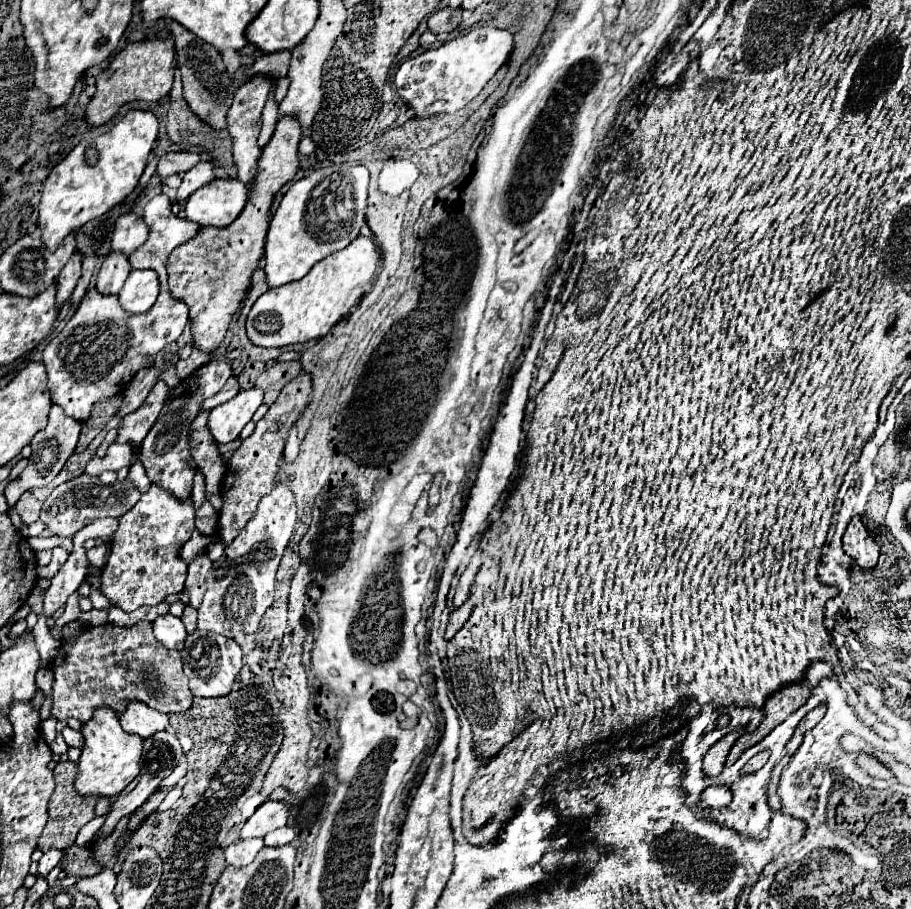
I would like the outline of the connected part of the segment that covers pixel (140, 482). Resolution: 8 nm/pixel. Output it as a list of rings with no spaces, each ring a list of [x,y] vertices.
[[[139,458],[129,466],[129,474],[127,474],[127,480],[139,490],[139,492],[145,492],[149,488],[149,478],[143,470],[143,464],[139,462]]]

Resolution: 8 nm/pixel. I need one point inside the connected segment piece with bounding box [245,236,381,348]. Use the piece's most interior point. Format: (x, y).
(301, 311)

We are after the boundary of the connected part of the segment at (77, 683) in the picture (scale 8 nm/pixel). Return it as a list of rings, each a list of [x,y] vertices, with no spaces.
[[[143,620],[131,628],[119,628],[115,624],[101,624],[101,626],[87,626],[81,630],[79,636],[67,638],[73,642],[63,642],[59,648],[57,658],[51,662],[53,672],[53,686],[51,686],[51,718],[65,722],[67,718],[77,718],[87,722],[97,706],[113,708],[121,714],[129,702],[147,702],[151,708],[159,712],[187,712],[191,708],[193,694],[187,686],[187,676],[183,674],[181,656],[175,650],[167,650],[155,636],[153,624]]]

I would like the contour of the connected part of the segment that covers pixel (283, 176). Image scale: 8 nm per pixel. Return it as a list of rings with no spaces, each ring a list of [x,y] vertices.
[[[279,118],[275,132],[257,162],[255,182],[239,218],[225,228],[201,228],[195,238],[177,246],[167,260],[169,290],[175,298],[189,306],[193,340],[203,352],[211,352],[215,346],[219,346],[241,298],[245,296],[245,290],[251,284],[251,274],[259,266],[259,258],[263,254],[269,226],[267,212],[273,202],[273,194],[285,182],[289,182],[299,168],[299,140],[299,122],[295,122],[295,118]]]

